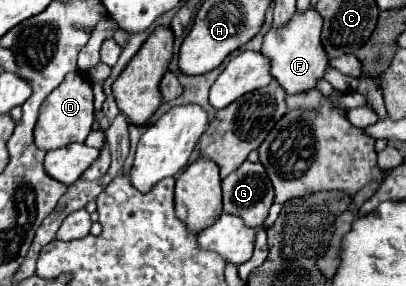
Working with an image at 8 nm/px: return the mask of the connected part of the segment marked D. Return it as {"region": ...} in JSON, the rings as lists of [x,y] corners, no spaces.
{"region":[[[75,70],[65,76],[65,80],[55,88],[47,100],[43,102],[43,108],[39,112],[39,120],[35,126],[35,144],[43,150],[57,150],[63,146],[69,146],[73,142],[85,142],[87,134],[91,132],[93,124],[93,88],[87,82],[87,78]]]}

